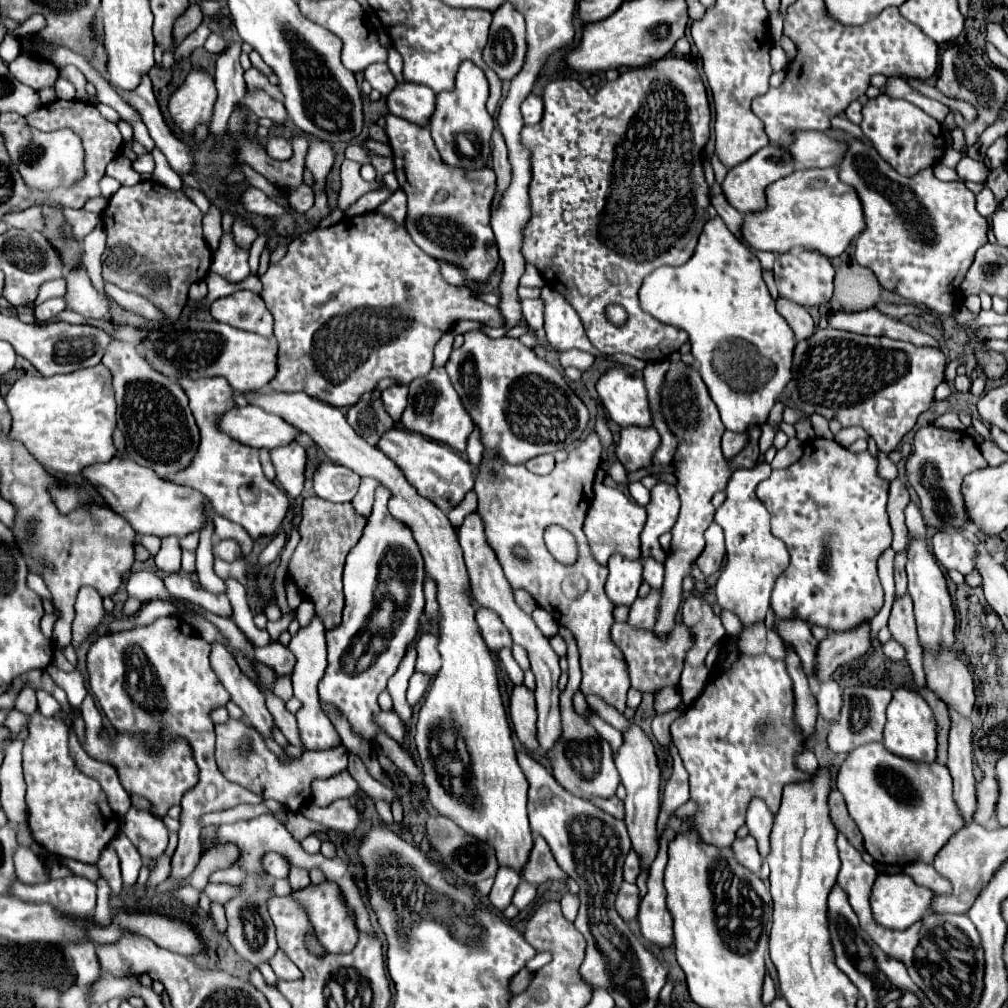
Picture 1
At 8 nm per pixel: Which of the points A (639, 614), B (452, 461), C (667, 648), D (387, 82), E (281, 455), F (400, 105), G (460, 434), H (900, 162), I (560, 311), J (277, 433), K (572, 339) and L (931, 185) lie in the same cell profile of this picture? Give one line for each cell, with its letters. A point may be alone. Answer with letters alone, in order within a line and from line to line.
A
B
C
D
E
F
G
H
I K
J
L

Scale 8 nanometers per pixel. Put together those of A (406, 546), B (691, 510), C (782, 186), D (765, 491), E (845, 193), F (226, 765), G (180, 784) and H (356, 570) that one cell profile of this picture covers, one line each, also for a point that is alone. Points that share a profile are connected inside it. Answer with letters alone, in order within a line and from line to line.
A H
B
C E
D
F
G

